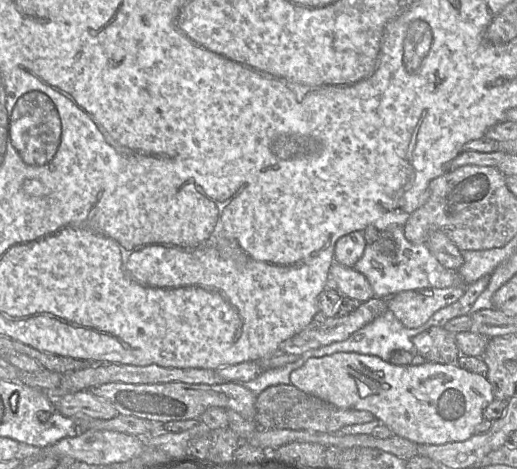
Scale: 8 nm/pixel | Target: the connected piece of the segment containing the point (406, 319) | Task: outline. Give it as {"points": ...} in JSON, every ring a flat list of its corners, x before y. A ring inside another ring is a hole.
{"points":[[461,283,447,288,400,292,387,299,388,309,406,328,418,328,437,311,461,298,466,286]]}

